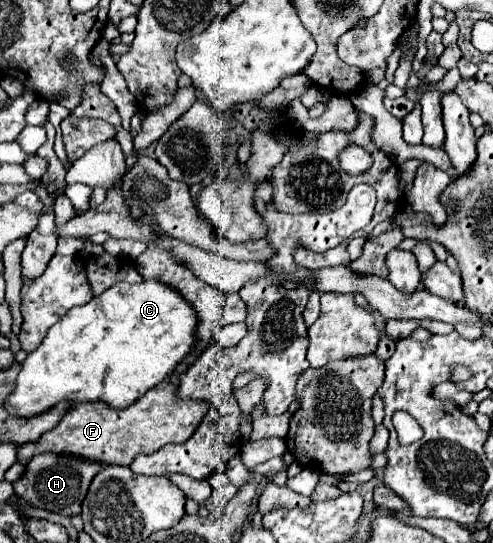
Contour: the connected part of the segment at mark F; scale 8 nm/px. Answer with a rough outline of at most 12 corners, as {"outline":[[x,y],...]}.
{"outline":[[162,382],[122,412],[78,404],[16,460],[128,466],[186,442],[206,414]]}

